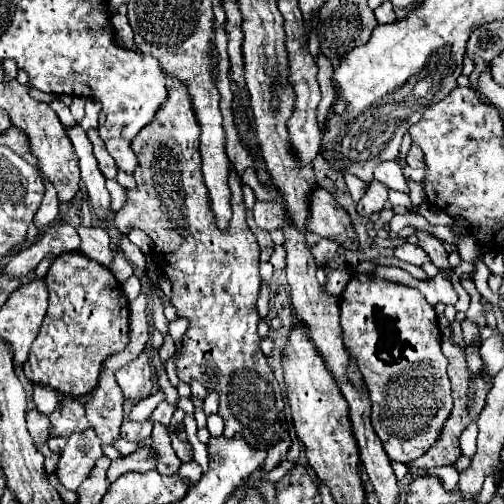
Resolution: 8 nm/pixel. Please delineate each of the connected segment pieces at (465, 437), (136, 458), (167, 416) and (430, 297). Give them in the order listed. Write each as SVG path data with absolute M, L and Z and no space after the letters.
M473 420L459 438L462 454L468 456L470 459L473 458L477 450L477 434L477 420Z
M151 448L135 450L129 456L121 456L117 460L111 460L111 466L107 470L107 480L115 482L125 472L147 472L147 470L153 470L153 468L155 468L155 460L153 460L153 454L151 454Z
M163 400L163 402L161 402L161 404L151 412L151 416L149 416L147 420L149 420L149 422L153 422L153 424L157 424L157 422L159 422L159 424L163 424L163 426L167 428L167 426L171 424L173 410L175 410L175 408L173 408L173 406L169 406L169 404Z
M437 274L431 282L411 282L409 286L417 288L433 306L437 306L439 302L445 306L457 302L457 292L453 290L449 278L445 278L443 274Z

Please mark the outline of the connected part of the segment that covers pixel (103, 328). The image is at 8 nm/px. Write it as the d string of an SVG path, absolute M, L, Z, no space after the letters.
M67 252L63 256L57 256L45 276L45 286L49 290L49 308L37 338L31 344L31 352L23 366L23 372L33 384L43 384L65 396L79 398L95 390L103 360L125 348L129 332L129 304L109 268L79 252Z

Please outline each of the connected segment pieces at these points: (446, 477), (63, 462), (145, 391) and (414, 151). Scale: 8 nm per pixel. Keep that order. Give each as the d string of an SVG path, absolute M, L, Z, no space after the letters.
M439 466L439 468L435 468L433 472L435 472L435 474L437 474L441 480L443 480L443 484L445 484L445 490L447 490L447 492L455 490L457 480L459 480L459 472L455 470L455 466L447 466L447 468Z
M83 430L71 434L65 450L59 456L55 476L67 490L77 490L79 484L87 478L87 472L91 472L91 464L95 464L99 456L103 456L103 452L101 440L97 440L95 432Z
M143 352L143 356L135 358L131 364L127 364L127 368L121 368L115 376L125 400L137 402L147 398L153 386L153 366L149 354Z
M412 144L407 154L406 162L413 169L425 166L424 154L417 145Z

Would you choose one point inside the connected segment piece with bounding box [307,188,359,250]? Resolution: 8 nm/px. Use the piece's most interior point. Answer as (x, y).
(328, 220)

